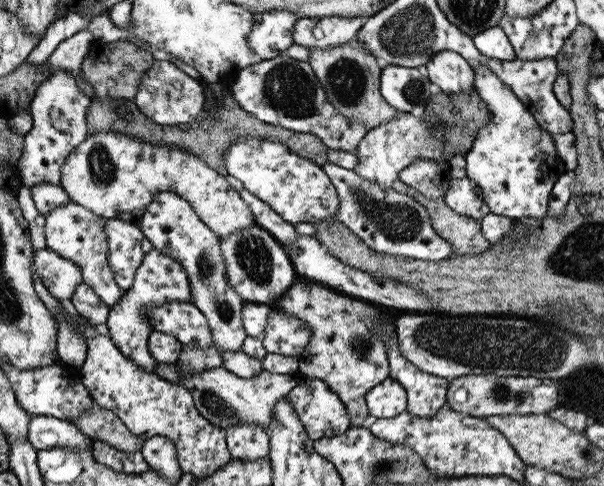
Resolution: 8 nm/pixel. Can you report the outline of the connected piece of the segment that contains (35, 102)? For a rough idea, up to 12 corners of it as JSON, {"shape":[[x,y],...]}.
{"shape":[[58,69],[28,102],[33,125],[18,162],[28,189],[61,184],[89,135],[92,98]]}

